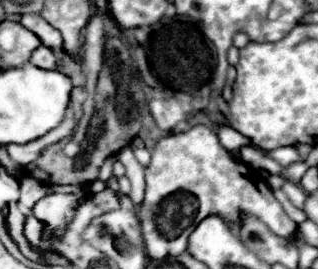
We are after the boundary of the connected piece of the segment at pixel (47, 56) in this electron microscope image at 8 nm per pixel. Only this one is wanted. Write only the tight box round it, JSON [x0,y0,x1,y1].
[31,45,57,69]

